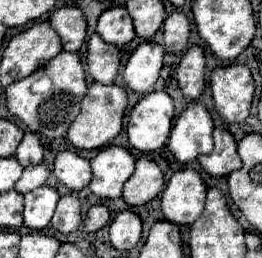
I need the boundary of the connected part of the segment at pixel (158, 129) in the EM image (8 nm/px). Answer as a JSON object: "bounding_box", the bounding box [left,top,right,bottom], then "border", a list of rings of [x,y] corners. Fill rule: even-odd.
{"bounding_box":[127,92,173,154],"border":[[[167,92],[145,94],[127,118],[127,136],[137,152],[149,154],[159,150],[173,122],[173,100]]]}

